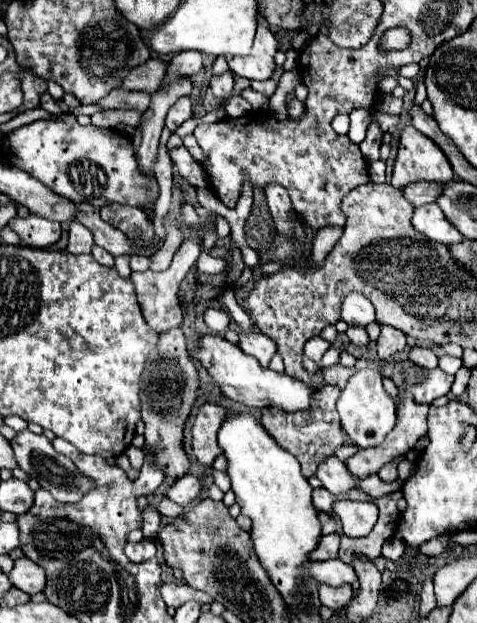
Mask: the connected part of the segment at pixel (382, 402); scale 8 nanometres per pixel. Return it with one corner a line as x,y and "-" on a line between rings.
359,369
347,381
347,385
343,387
337,399
337,411
341,415
341,427
361,449
377,447
381,441
385,441
387,433
395,427
395,419
397,419
395,405
381,385
381,373
375,369

